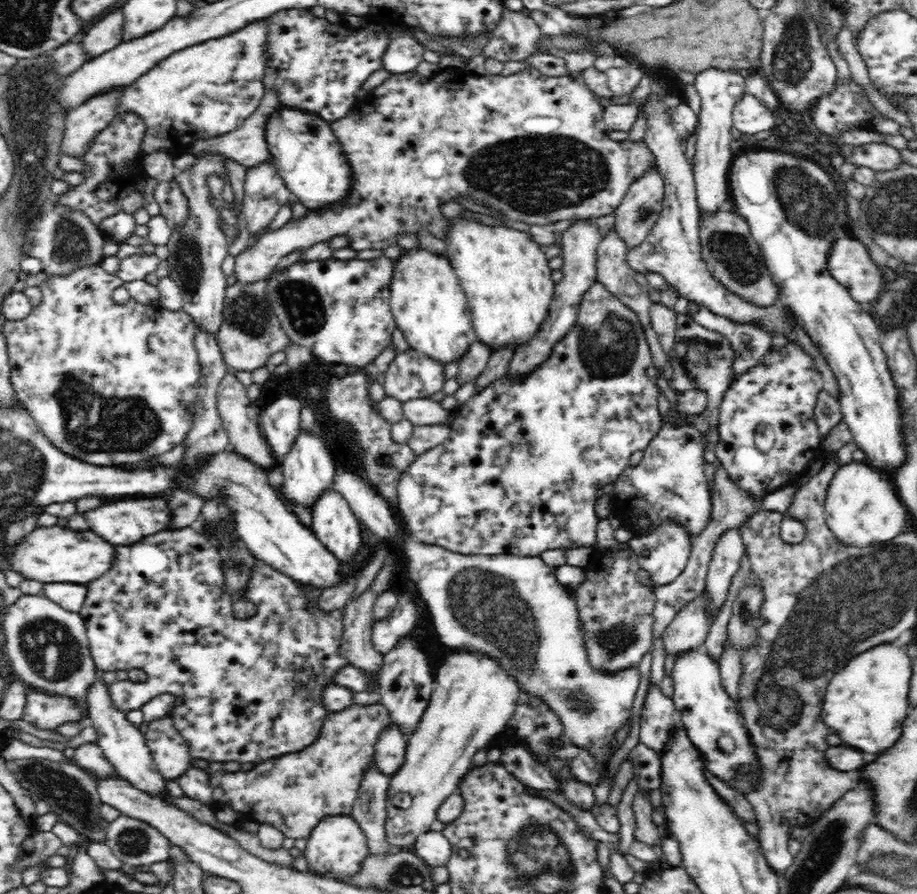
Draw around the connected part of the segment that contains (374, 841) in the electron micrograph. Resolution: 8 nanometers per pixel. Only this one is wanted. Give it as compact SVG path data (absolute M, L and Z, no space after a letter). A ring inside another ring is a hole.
M376 764L372 765L363 776L350 813L367 835L368 850L372 855L385 855L395 850L385 840L389 784L390 777L380 773Z

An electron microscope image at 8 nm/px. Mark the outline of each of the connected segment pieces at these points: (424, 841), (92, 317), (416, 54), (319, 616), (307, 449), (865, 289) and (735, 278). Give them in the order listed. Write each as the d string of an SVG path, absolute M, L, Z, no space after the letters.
M424 831L418 835L412 851L433 868L444 866L448 862L451 856L451 845L448 837L442 831Z
M86 265L77 267L68 275L49 276L48 280L39 285L43 295L41 303L33 307L32 312L24 318L6 320L6 324L2 326L7 342L9 381L12 383L19 403L28 409L42 434L45 434L56 448L66 454L76 454L76 458L84 462L96 462L96 466L132 464L132 462L158 457L172 450L177 444L182 443L191 431L195 404L199 398L201 366L195 347L194 320L183 310L170 312L168 309L161 308L159 304L138 304L136 300L127 300L124 304L117 304L111 295L123 283L120 277L116 274L108 274L101 265Z
M387 27L386 29L390 33L390 40L381 56L383 68L394 74L414 71L424 59L425 46L411 35L407 27Z
M192 528L166 529L160 532L158 538L162 538L161 544L144 544L136 542L132 546L120 546L120 560L107 570L100 578L89 582L84 606L80 609L80 616L84 620L90 653L98 671L130 671L132 669L143 670L148 678L145 682L120 681L110 688L111 698L115 707L126 714L130 710L138 710L150 702L152 698L160 694L172 694L174 697L182 697L184 703L170 712L178 732L189 744L191 759L204 759L210 762L254 763L254 766L274 759L274 756L283 757L291 753L298 753L310 746L320 730L328 714L326 704L323 703L323 691L334 683L335 675L341 669L349 666L349 661L340 653L341 639L343 638L344 610L323 611L316 606L308 608L308 590L304 586L298 586L295 579L288 577L283 571L276 570L272 565L258 562L249 571L248 582L245 583L244 596L255 605L252 618L240 620L233 610L232 592L228 590L226 572L223 570L223 558L219 547L213 543L204 533L198 534Z
M297 432L297 437L293 439L291 449L285 454L282 463L283 482L281 484L280 493L284 493L284 500L288 505L298 503L298 505L304 506L304 508L312 506L313 500L321 493L330 489L332 486L329 482L332 482L333 470L335 469L334 462L328 454L328 448L322 436L316 432Z
M852 235L832 244L828 270L838 283L848 288L856 302L872 302L884 291L878 264L871 259L866 245Z
M727 207L714 214L702 214L699 222L701 257L712 277L732 293L761 307L778 305L779 294L776 284L764 264L763 256L750 230L741 216Z

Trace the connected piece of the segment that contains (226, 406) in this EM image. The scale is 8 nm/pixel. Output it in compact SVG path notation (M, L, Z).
M231 367L226 370L226 374L224 374L217 388L217 409L222 425L234 450L239 450L240 454L244 454L246 458L251 459L257 465L270 468L277 464L277 460L274 458L274 453L272 453L268 441L266 441L259 428L259 410L256 402L252 402L248 398L247 387L238 381L235 373L236 370Z

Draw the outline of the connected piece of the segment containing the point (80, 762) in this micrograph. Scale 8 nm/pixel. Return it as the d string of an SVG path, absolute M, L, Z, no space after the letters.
M95 742L76 747L73 759L78 767L94 778L120 778L116 768L106 759L103 750Z

